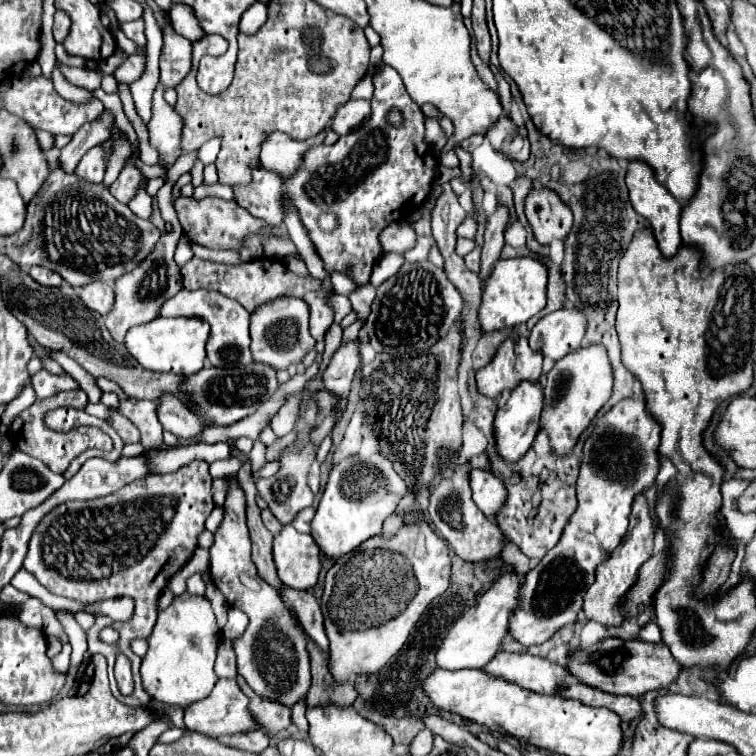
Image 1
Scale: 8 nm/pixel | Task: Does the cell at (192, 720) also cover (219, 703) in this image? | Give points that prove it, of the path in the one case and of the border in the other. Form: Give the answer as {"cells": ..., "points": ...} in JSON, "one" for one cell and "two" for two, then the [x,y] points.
{"cells":"one","points":[[205,712]]}

